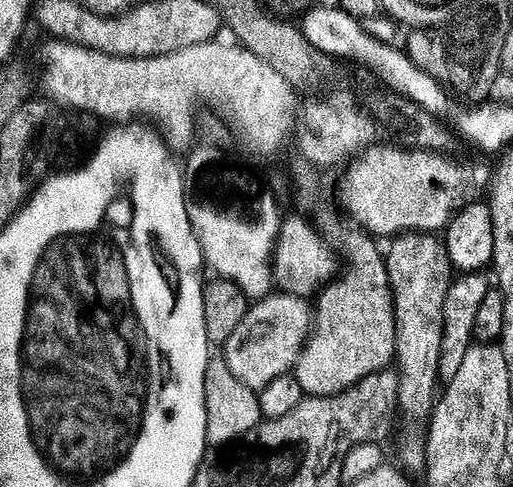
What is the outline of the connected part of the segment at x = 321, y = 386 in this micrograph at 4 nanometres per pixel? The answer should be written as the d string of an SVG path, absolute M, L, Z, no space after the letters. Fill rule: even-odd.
M355 264L343 268L328 286L316 295L315 313L312 315L312 333L309 335L295 373L302 393L308 397L330 398L342 394L368 375L388 369L397 357L397 312L395 302L381 302L377 280L367 272L357 272Z

